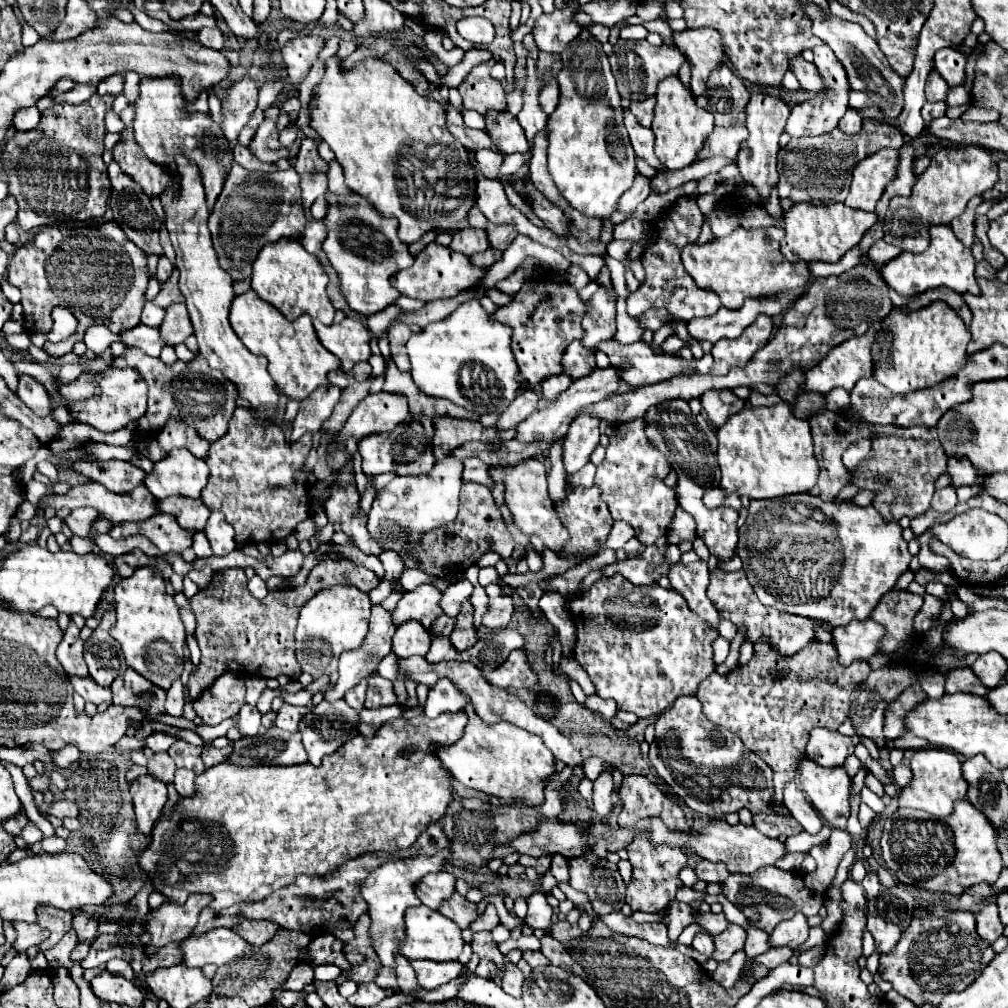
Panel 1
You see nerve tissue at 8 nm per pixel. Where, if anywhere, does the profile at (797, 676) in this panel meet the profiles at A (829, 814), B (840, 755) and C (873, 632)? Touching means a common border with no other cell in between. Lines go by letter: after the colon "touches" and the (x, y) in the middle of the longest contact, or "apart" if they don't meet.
A: touches (796, 766)
B: touches (815, 728)
C: touches (837, 655)

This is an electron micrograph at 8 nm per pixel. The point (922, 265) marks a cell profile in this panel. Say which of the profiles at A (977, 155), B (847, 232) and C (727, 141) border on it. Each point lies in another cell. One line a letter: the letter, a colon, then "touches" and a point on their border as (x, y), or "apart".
A: touches (929, 239)
B: apart
C: apart

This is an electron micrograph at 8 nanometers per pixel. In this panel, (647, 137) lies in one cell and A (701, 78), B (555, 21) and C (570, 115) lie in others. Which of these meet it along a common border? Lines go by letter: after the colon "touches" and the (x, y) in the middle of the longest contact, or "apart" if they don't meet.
A: apart
B: apart
C: touches (628, 134)

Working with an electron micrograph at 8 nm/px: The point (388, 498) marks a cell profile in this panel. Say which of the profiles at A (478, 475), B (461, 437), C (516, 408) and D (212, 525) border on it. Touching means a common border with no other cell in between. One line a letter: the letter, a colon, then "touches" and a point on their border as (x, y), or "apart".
A: touches (461, 472)
B: touches (439, 459)
C: apart
D: apart

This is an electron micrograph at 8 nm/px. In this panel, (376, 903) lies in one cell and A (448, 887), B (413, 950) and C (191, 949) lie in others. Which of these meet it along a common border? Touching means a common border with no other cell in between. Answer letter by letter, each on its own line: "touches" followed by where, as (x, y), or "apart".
A: touches (419, 882)
B: touches (404, 925)
C: apart

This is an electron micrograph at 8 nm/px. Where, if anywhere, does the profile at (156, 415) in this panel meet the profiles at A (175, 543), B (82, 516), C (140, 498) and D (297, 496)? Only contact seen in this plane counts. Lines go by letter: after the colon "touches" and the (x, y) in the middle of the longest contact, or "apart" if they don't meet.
A: apart
B: apart
C: apart
D: touches (227, 426)

